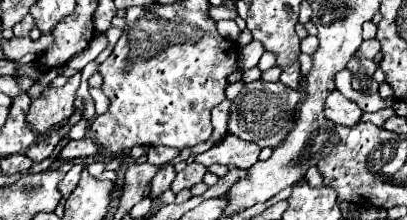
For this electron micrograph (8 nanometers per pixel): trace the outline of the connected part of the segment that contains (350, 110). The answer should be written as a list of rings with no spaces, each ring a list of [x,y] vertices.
[[[332,91],[326,99],[326,107],[324,107],[324,117],[336,117],[336,125],[346,125],[352,127],[360,121],[362,117],[362,109],[346,99],[340,91]]]

